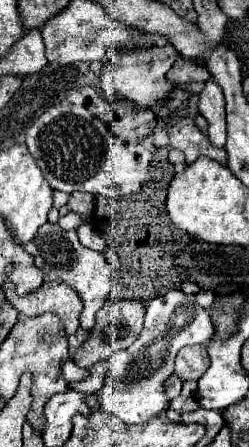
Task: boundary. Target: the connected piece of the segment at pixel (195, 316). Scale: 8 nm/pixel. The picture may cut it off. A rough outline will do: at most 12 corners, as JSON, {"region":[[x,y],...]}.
{"region":[[194,295],[146,305],[110,359],[102,411],[142,425],[168,409],[176,351],[214,335]]}

